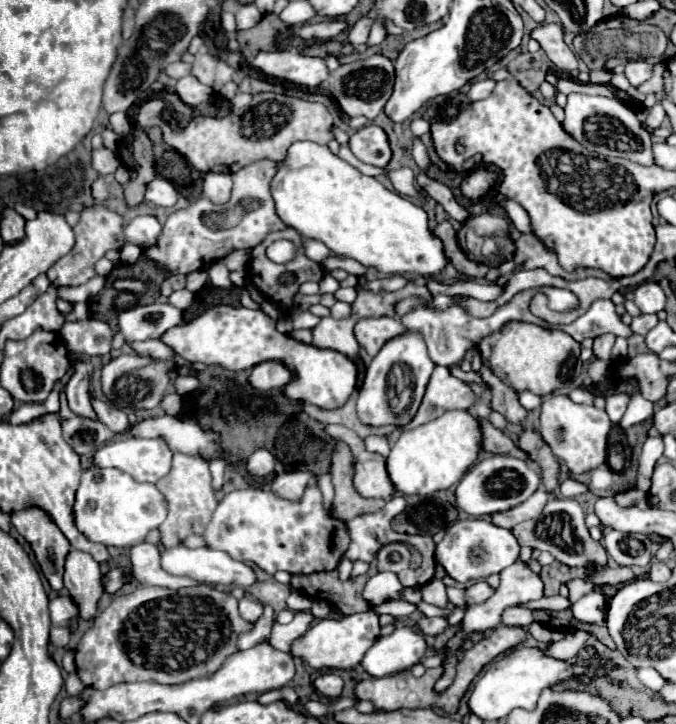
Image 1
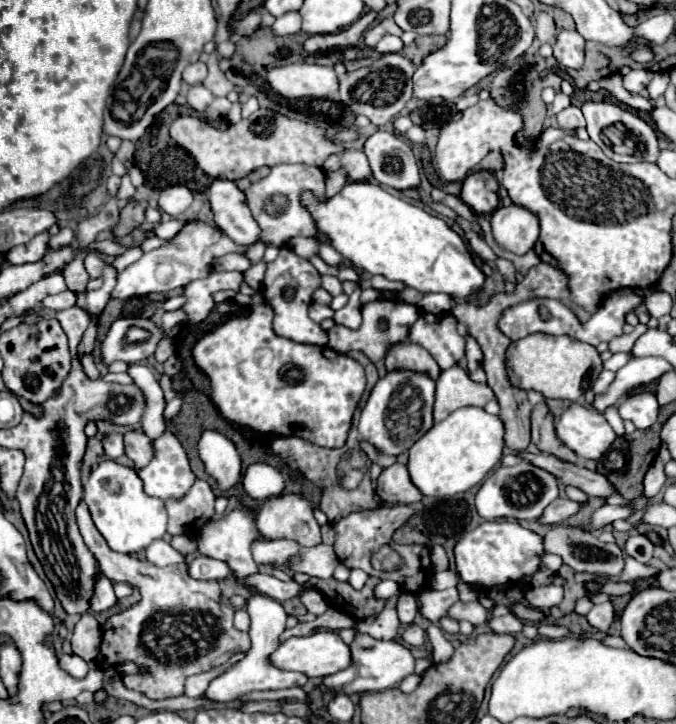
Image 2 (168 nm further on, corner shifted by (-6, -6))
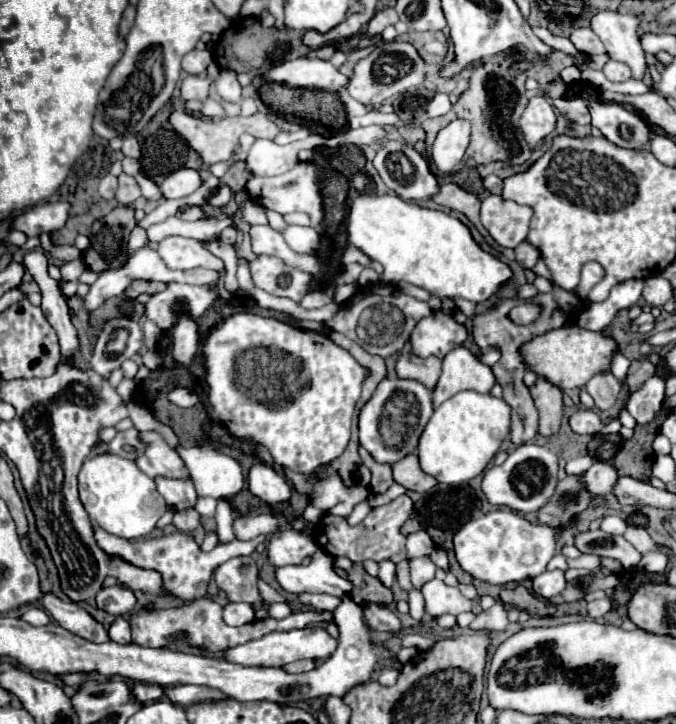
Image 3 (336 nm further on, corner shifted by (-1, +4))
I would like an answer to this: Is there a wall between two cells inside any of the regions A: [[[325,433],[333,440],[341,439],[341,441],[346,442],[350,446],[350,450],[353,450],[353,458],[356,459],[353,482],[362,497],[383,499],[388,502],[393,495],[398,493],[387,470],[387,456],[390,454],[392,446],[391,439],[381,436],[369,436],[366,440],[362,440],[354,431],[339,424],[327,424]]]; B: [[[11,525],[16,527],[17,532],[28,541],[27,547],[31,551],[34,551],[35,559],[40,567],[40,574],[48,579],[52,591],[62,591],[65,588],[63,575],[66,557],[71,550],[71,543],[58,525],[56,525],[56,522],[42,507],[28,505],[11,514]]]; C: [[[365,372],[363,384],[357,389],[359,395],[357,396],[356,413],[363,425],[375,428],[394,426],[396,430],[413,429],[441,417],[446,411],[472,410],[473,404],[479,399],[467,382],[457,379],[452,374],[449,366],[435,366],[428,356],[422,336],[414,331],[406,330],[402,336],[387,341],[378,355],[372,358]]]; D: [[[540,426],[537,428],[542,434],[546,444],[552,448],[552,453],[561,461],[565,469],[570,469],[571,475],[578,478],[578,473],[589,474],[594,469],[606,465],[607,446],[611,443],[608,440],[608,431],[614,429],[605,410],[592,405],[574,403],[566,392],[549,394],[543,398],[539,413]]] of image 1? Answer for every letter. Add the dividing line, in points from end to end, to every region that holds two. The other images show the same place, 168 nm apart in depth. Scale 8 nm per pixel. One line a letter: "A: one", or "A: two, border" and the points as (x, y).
A: two, border (363, 440), (364, 447), (369, 452), (376, 452), (386, 456)
B: one
C: two, border (435, 366), (429, 376), (416, 414), (407, 427)
D: one

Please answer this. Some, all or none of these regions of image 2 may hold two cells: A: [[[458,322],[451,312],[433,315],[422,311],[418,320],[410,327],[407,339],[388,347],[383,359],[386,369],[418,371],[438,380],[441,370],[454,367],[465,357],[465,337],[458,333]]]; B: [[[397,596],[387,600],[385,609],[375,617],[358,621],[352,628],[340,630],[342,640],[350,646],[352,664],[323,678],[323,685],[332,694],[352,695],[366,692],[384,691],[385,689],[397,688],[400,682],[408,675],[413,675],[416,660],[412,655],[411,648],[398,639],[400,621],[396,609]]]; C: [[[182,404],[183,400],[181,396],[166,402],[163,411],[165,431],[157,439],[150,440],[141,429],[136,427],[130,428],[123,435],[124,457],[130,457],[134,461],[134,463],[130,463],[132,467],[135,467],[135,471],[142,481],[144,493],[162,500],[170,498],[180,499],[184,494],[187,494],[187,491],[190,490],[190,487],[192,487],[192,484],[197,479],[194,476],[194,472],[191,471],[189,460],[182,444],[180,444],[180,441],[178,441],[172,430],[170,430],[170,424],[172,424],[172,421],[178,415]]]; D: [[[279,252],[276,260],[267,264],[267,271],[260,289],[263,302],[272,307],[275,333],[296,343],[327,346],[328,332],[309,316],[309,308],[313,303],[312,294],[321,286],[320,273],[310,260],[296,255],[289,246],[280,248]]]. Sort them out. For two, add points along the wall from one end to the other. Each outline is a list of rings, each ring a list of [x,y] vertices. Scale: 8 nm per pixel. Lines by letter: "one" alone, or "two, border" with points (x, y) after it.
A: two, border (407, 339), (419, 344), (433, 358), (440, 370)
B: two, border (397, 639), (379, 640), (371, 635), (361, 633), (349, 643), (350, 645)
C: two, border (151, 440), (151, 459), (143, 466), (135, 468)
D: one

